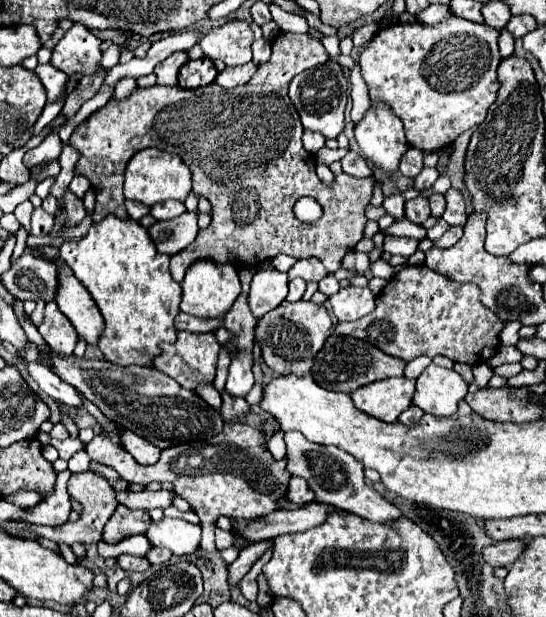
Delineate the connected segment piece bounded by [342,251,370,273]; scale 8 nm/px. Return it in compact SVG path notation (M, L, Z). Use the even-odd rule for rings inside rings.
M354 251L352 253L352 259L354 259L354 265L350 263L342 263L344 269L350 269L350 267L356 267L360 273L366 271L370 267L370 253L360 253L360 251Z

